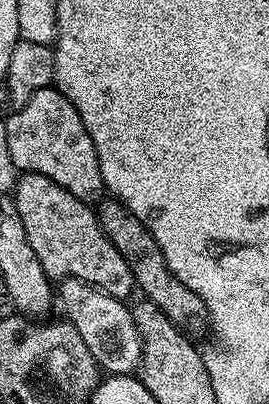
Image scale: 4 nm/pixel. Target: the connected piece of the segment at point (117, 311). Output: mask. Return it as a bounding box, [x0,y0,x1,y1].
[57,277,143,375]

